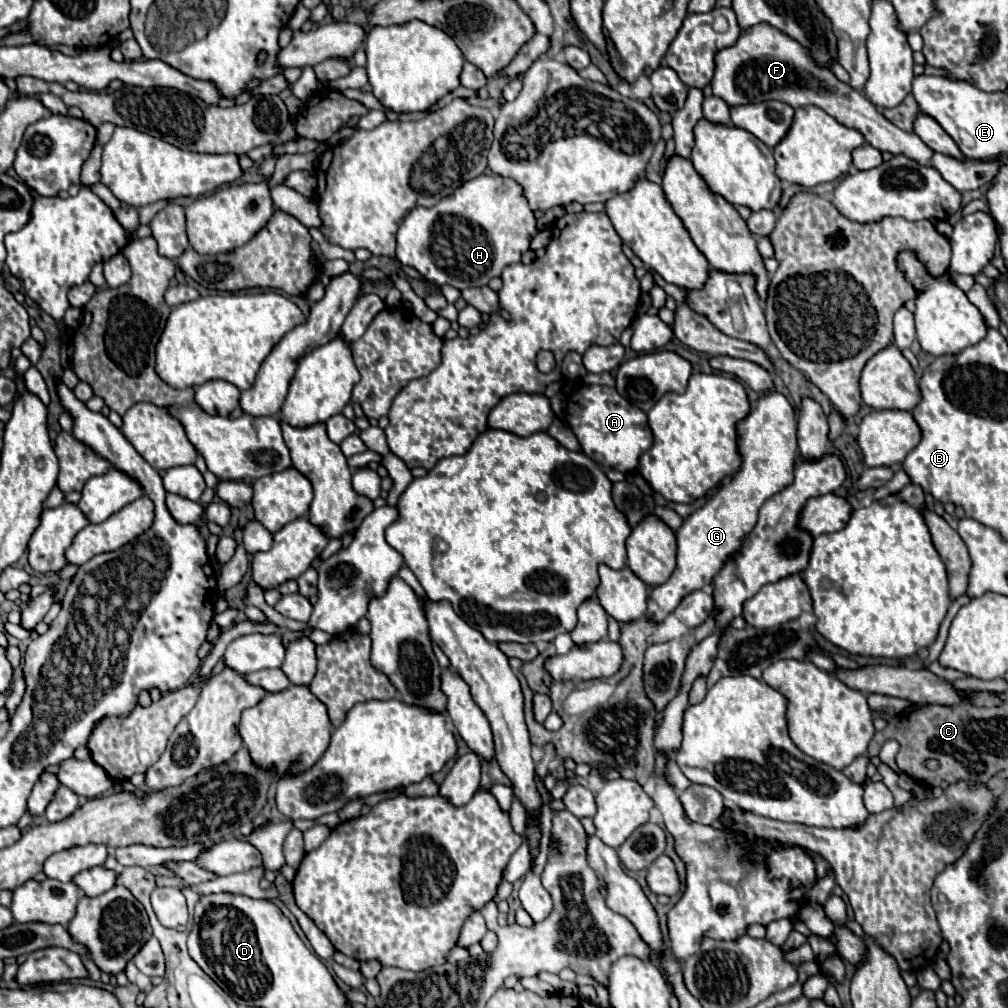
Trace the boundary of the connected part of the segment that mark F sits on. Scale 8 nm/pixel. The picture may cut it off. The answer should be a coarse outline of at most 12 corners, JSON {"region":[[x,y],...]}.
{"region":[[741,32],[715,56],[729,106],[813,104],[867,144],[927,166],[933,150],[795,40]]}

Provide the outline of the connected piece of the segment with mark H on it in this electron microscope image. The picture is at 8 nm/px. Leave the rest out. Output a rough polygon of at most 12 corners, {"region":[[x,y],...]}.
{"region":[[483,174],[411,210],[397,260],[487,286],[539,232],[521,184]]}

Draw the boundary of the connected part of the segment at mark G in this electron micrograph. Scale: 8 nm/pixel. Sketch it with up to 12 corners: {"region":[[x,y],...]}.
{"region":[[771,390],[737,422],[737,472],[677,530],[663,622],[707,590],[793,482],[797,414]]}

